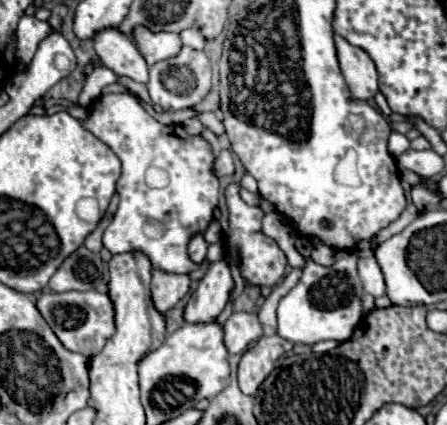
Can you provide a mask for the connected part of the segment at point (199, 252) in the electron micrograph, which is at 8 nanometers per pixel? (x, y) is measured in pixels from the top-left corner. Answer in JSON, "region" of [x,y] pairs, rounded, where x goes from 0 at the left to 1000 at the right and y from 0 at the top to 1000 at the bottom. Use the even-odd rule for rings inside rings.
{"region":[[[434,553],[425,576],[421,576],[421,600],[434,619],[452,619],[461,609],[461,591],[465,591],[465,572],[456,567],[452,553]]]}

